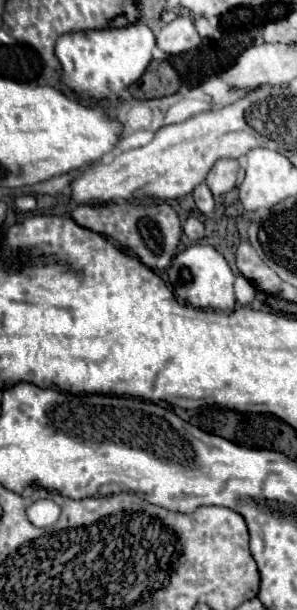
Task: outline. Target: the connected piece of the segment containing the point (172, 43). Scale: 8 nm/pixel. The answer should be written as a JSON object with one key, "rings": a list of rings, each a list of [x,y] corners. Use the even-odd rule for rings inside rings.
{"rings":[[[177,16],[173,22],[165,24],[157,34],[157,46],[165,54],[181,54],[197,48],[201,36],[197,34],[193,20],[187,16]]]}

